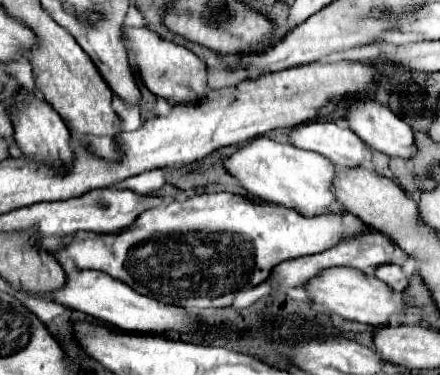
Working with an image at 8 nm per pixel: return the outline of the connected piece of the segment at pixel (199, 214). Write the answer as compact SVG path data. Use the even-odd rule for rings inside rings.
M218 192L218 194L196 194L184 202L170 202L160 204L152 210L146 210L132 226L124 228L116 234L90 234L78 232L74 242L56 254L56 260L62 264L70 258L78 268L86 270L100 270L108 276L122 280L138 294L146 294L150 298L178 304L186 298L206 296L216 298L222 294L230 294L244 288L254 288L264 282L274 264L282 264L286 260L298 256L318 254L326 248L332 248L338 240L346 240L346 236L358 236L358 232L370 232L374 228L364 226L358 218L350 212L344 216L302 216L292 208L282 208L276 204L254 204L246 196Z

